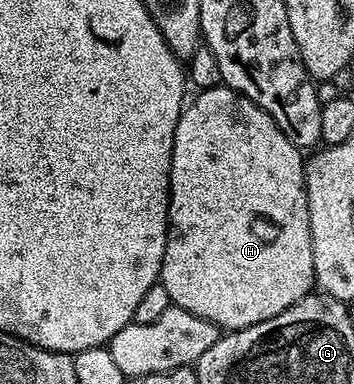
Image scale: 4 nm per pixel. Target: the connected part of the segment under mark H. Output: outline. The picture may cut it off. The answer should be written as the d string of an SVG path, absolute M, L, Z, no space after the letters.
M225 86L204 88L197 95L194 101L191 99L183 107L180 118L176 122L176 134L172 146L172 170L170 171L170 225L166 231L160 282L164 290L168 290L168 298L173 307L188 310L212 322L219 330L239 332L242 328L256 326L256 322L268 322L268 318L276 318L276 314L288 310L288 306L311 295L315 287L304 152L292 142L288 142L284 130L280 130L280 126L276 126L272 117L246 96L241 96L240 93L233 92Z

